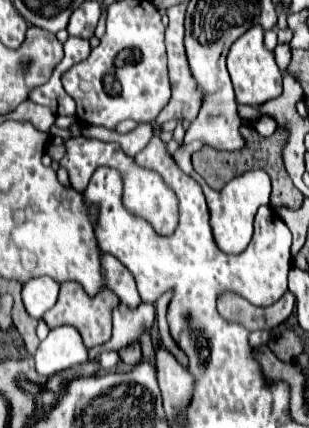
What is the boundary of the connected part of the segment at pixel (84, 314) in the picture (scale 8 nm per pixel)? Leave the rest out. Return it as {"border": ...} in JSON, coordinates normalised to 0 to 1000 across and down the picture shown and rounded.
{"border":[[[197,659],[191,701],[152,734],[139,734],[139,748],[159,766],[184,766],[184,762],[204,762],[204,757],[243,762],[256,771],[275,808],[301,813],[353,799],[353,790],[359,790],[359,729],[379,715],[385,715],[385,696],[353,673],[333,673],[314,692],[294,696],[294,692],[275,687],[269,668],[256,668],[249,659]]]}

